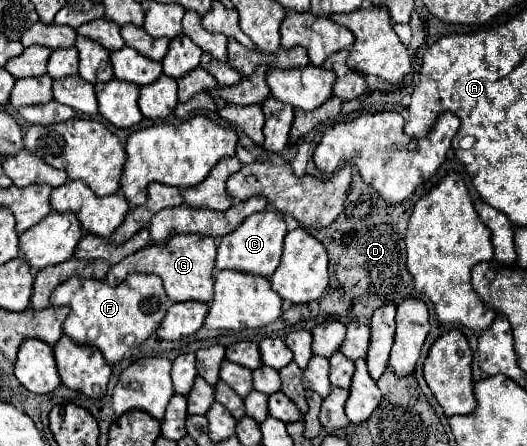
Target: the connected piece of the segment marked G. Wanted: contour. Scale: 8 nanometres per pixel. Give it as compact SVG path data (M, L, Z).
M173 235L163 243L151 243L137 253L129 255L127 261L119 261L107 273L107 283L117 285L131 273L155 273L163 279L163 287L171 301L201 301L209 303L213 297L213 267L215 267L215 239L205 235Z

